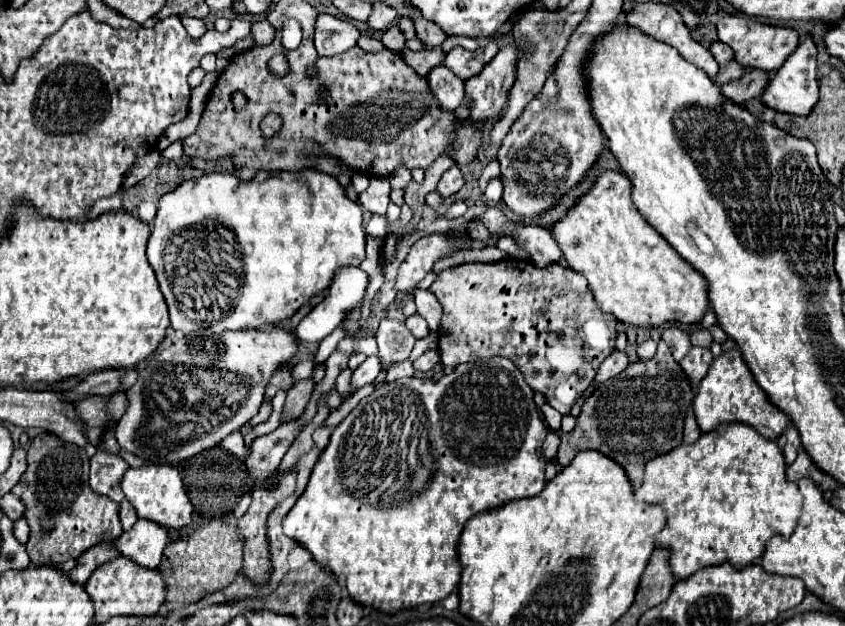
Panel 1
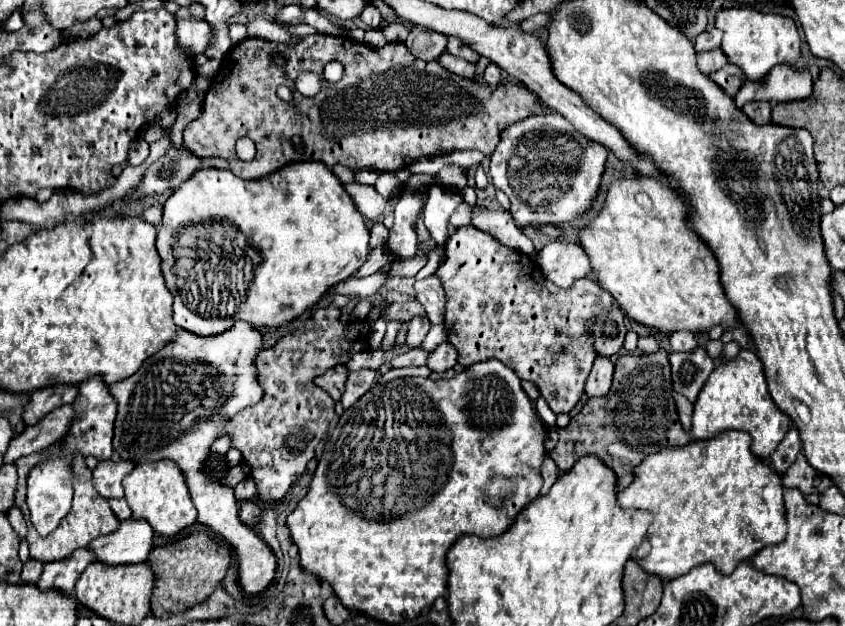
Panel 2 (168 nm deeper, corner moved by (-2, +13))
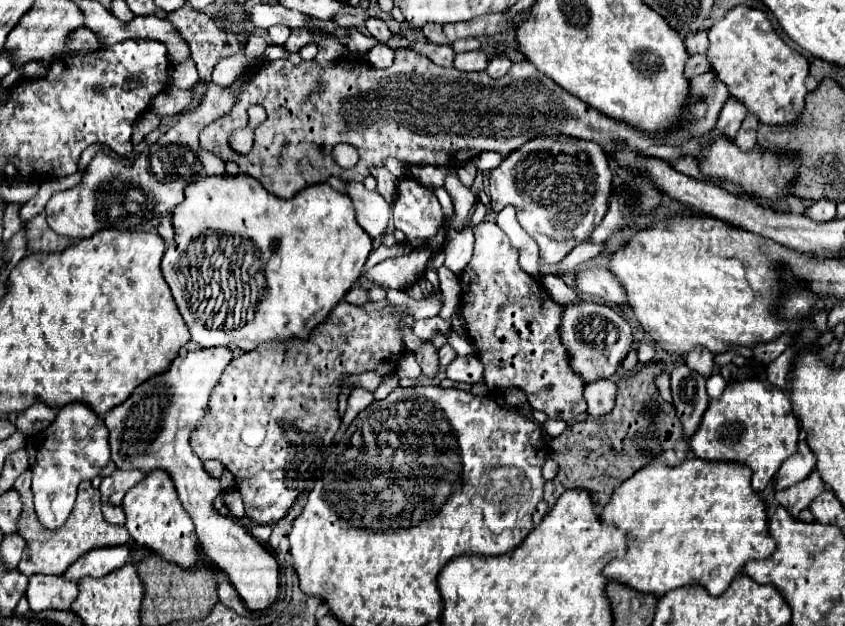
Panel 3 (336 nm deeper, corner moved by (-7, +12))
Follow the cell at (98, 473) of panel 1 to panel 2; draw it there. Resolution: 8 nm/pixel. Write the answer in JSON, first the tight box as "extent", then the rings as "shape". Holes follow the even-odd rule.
{"extent":[93,460,135,498],"shape":[[[101,460],[95,470],[93,470],[93,486],[95,490],[105,496],[105,498],[123,498],[123,486],[121,480],[125,474],[133,470],[135,464],[123,460],[123,462],[113,462],[113,460]]]}

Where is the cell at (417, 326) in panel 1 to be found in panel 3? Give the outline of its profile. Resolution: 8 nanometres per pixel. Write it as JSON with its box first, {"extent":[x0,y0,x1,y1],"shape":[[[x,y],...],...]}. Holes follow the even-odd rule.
{"extent":[416,343,440,379],"shape":[[[428,343],[426,347],[422,347],[416,353],[416,361],[420,363],[424,377],[434,379],[440,373],[440,367],[438,367],[438,351],[436,351],[436,347],[432,343]]]}

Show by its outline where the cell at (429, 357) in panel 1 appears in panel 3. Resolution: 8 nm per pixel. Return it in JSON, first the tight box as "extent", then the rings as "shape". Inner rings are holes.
{"extent":[446,355,484,383],"shape":[[[470,355],[470,357],[456,357],[448,369],[446,369],[448,379],[452,381],[462,381],[462,383],[482,383],[484,381],[484,365],[480,365],[480,359]]]}

